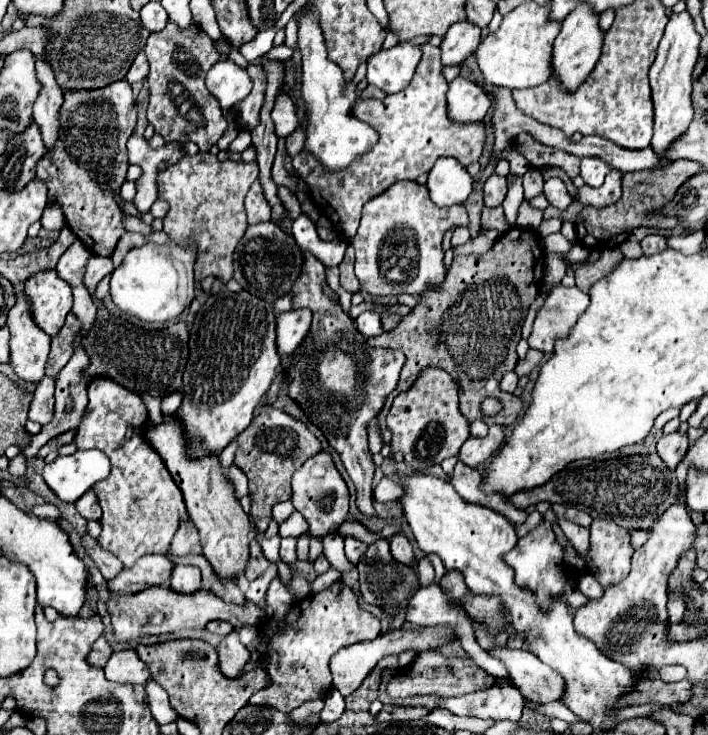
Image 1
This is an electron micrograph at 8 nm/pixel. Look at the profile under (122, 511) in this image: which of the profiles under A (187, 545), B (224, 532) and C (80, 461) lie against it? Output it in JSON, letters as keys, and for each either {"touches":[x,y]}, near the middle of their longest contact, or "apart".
{"A":{"touches":[176,532]},"B":{"touches":[167,469]},"C":{"touches":[108,461]}}

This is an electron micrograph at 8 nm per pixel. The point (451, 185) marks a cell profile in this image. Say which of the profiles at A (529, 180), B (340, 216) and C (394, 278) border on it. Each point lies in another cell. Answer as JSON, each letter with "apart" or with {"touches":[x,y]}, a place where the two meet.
{"A":"apart","B":{"touches":[447,156]},"C":{"touches":[436,204]}}

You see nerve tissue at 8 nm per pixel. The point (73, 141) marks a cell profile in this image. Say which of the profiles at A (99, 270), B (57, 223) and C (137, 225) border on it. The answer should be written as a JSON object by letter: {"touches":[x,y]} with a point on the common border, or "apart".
{"A":{"touches":[100,255]},"B":{"touches":[60,211]},"C":{"touches":[122,223]}}

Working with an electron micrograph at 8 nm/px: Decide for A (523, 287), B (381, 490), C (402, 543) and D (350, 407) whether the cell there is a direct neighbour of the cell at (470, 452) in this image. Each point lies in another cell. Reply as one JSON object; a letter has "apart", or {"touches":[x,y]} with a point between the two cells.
{"A":{"touches":[497,424]},"B":"apart","C":"apart","D":"apart"}

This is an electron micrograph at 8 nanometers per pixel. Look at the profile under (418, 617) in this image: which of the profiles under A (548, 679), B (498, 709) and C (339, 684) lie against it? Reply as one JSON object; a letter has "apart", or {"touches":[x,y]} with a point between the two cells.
{"A":{"touches":[502,663]},"B":{"touches":[503,679]},"C":{"touches":[437,625]}}

